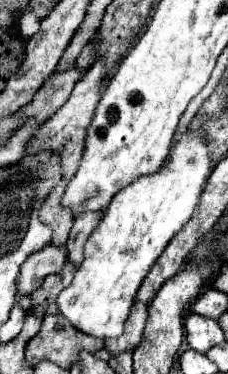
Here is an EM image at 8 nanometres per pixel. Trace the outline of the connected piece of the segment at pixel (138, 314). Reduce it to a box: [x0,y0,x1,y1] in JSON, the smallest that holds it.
[105,302,147,354]

